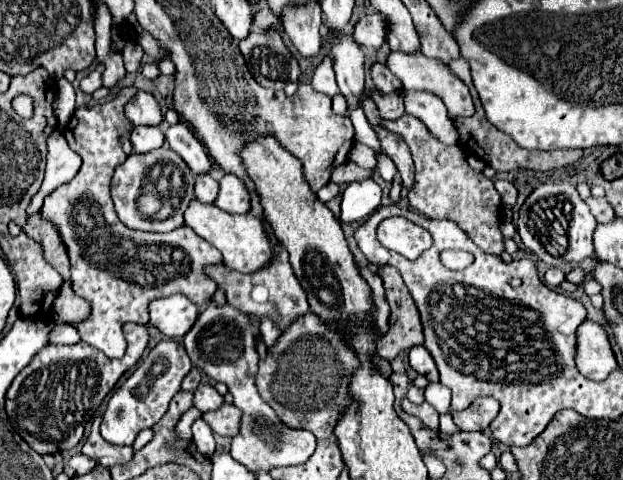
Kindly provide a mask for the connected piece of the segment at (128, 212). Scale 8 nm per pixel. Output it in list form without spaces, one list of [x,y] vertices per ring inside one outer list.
[[[168,144],[160,146],[158,150],[146,152],[146,154],[130,154],[130,156],[126,158],[126,162],[120,164],[120,166],[116,166],[116,170],[114,170],[112,184],[110,184],[110,196],[112,196],[112,202],[114,202],[114,208],[116,208],[118,218],[122,220],[122,224],[126,224],[126,226],[132,228],[132,230],[144,230],[144,232],[170,232],[170,230],[182,226],[182,224],[184,224],[184,218],[182,218],[184,208],[186,208],[188,202],[194,198],[194,196],[192,196],[192,190],[188,188],[186,196],[180,200],[178,208],[174,208],[172,214],[170,214],[168,218],[162,218],[162,220],[148,220],[148,218],[144,218],[144,216],[138,212],[136,202],[138,202],[138,198],[140,198],[140,194],[142,194],[142,180],[144,180],[144,176],[148,174],[148,170],[150,170],[156,162],[172,162],[178,170],[186,170],[186,168],[180,168],[180,166],[178,166],[178,164],[184,164],[184,160],[182,160],[174,150],[170,150]]]

